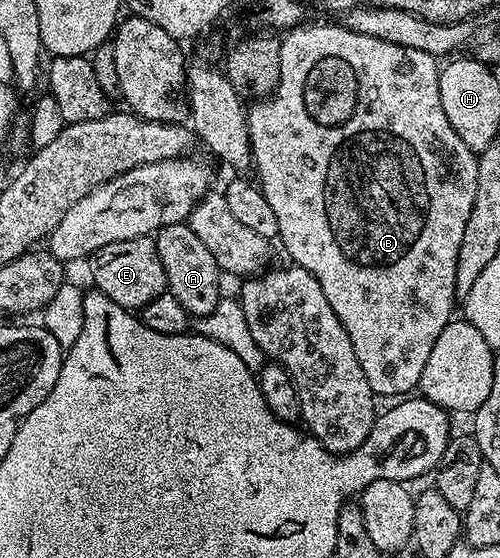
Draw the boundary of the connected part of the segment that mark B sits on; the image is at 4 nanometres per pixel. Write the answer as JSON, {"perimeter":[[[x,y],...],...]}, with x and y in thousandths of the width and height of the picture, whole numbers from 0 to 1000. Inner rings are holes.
{"perimeter":[[[610,39],[610,41],[606,41],[606,43],[602,43],[602,45],[598,45],[598,47],[594,47],[594,48],[588,48],[588,50],[578,50],[578,52],[574,52],[574,56],[570,56],[570,57],[568,57],[568,59],[566,59],[566,65],[564,65],[564,70],[562,70],[562,72],[560,72],[560,145],[558,145],[558,147],[556,147],[556,154],[554,154],[554,156],[552,156],[552,161],[550,161],[550,167],[548,167],[548,168],[546,168],[546,170],[542,170],[542,172],[538,172],[538,174],[534,174],[534,176],[530,176],[530,177],[524,177],[524,179],[514,179],[514,181],[510,181],[510,185],[506,185],[506,186],[504,186],[504,188],[502,188],[502,192],[498,192],[498,194],[496,194],[496,195],[494,195],[494,201],[492,201],[492,206],[494,206],[494,210],[496,210],[496,246],[498,246],[498,247],[500,247],[500,262],[502,262],[502,263],[504,263],[504,294],[506,294],[506,296],[508,296],[508,303],[510,303],[510,301],[512,301],[512,308],[514,308],[514,312],[516,312],[516,314],[520,314],[520,317],[516,317],[516,328],[518,328],[518,333],[520,333],[520,339],[522,339],[522,341],[524,341],[524,348],[532,348],[532,362],[540,362],[540,371],[542,371],[542,373],[546,373],[546,376],[548,376],[548,384],[550,384],[550,385],[552,385],[552,389],[556,389],[556,412],[558,412],[558,414],[560,414],[560,419],[558,419],[558,425],[556,425],[556,430],[558,430],[558,435],[560,435],[560,434],[564,434],[564,435],[568,435],[568,444],[570,444],[570,448],[572,448],[572,450],[576,450],[576,459],[578,459],[578,461],[576,461],[576,462],[574,462],[574,464],[576,464],[576,466],[578,466],[578,468],[582,468],[582,471],[588,471],[588,473],[592,473],[592,475],[594,475],[594,477],[596,477],[596,478],[598,478],[598,480],[610,480],[610,482],[612,482],[612,484],[614,484],[614,487],[618,487],[618,489],[620,489],[620,491],[628,491],[628,498],[636,498],[636,513],[644,513],[644,527],[652,527],[652,541],[660,541],[660,556],[668,556],[668,563],[676,563],[676,577],[684,577],[684,584],[686,584],[686,586],[688,586],[688,590],[690,590],[690,591],[692,591],[692,599],[700,599],[700,620],[708,620],[708,634],[716,634],[716,656],[724,656],[724,670],[732,670],[732,685],[740,685],[740,699],[742,699],[742,701],[744,701],[744,703],[748,703],[748,704],[752,704],[752,708],[754,708],[754,711],[760,711],[760,713],[768,713],[768,710],[792,710],[792,711],[784,711],[784,713],[800,713],[800,711],[806,711],[806,710],[808,710],[808,708],[810,708],[810,706],[816,706],[816,704],[822,704],[822,703],[816,703],[816,701],[820,701],[820,699],[822,699],[822,695],[824,695],[824,699],[826,699],[826,697],[830,697],[830,695],[832,695],[832,694],[834,694],[834,688],[836,688],[836,685],[838,685],[838,679],[840,679],[840,676],[842,676],[842,674],[844,674],[844,663],[848,663],[848,661],[850,661],[850,654],[852,654],[852,649],[854,649],[854,647],[858,647],[858,640],[860,640],[860,627],[864,627],[864,625],[866,625],[866,622],[868,622],[868,613],[872,613],[872,611],[874,611],[874,608],[876,608],[876,599],[882,599],[882,597],[884,597],[884,591],[886,591],[886,588],[888,588],[888,586],[892,586],[892,584],[894,584],[894,581],[896,581],[896,579],[900,579],[900,577],[904,577],[904,575],[906,575],[906,572],[908,572],[908,561],[904,561],[904,557],[908,557],[908,556],[910,556],[910,552],[912,552],[912,557],[914,557],[914,552],[916,552],[916,532],[914,532],[914,529],[912,529],[912,507],[910,507],[910,505],[908,505],[908,484],[916,484],[916,441],[924,441],[924,418],[926,418],[926,416],[928,416],[928,414],[932,414],[932,398],[934,398],[934,396],[936,396],[936,394],[938,394],[938,391],[940,391],[940,376],[942,376],[942,375],[944,375],[944,371],[946,371],[946,369],[948,369],[948,348],[950,348],[950,346],[952,346],[952,342],[954,342],[954,341],[956,341],[956,280],[954,280],[954,274],[950,274],[950,272],[944,272],[944,271],[942,271],[942,269],[940,269],[940,262],[932,262],[932,254],[924,254],[924,247],[916,247],[916,240],[914,240],[914,237],[910,237],[910,235],[908,235],[908,226],[900,226],[900,211],[892,211],[892,197],[888,197],[888,195],[886,195],[886,194],[884,194],[884,181],[882,181],[882,170],[880,170],[880,167],[878,167],[878,136],[880,136],[880,127],[882,127],[882,116],[880,116],[880,115],[878,115],[878,113],[876,113],[876,108],[874,108],[874,102],[870,102],[870,100],[862,100],[862,99],[860,99],[860,97],[852,97],[852,95],[850,95],[850,93],[846,93],[846,91],[844,91],[844,90],[828,90],[828,88],[826,88],[826,86],[814,86],[814,84],[812,84],[812,82],[796,82],[796,81],[794,81],[794,79],[790,79],[790,77],[788,77],[788,75],[772,75],[772,73],[770,73],[770,72],[766,72],[766,70],[764,70],[764,68],[748,68],[748,66],[746,66],[746,65],[742,65],[742,63],[740,63],[740,61],[716,61],[716,59],[714,59],[714,57],[710,57],[710,56],[708,56],[708,54],[700,54],[700,52],[698,52],[698,50],[690,50],[690,48],[688,48],[688,45],[686,45],[686,41],[680,41],[680,39],[672,39],[672,43],[622,43],[622,39]]]}

